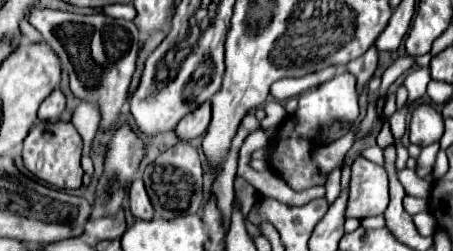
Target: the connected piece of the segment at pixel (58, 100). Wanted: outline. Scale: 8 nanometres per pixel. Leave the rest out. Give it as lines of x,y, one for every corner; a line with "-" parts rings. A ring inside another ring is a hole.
56,89
56,91
52,91
52,95
46,101
42,101
38,117
40,117
40,121
56,121
62,115
64,107
66,107
66,99
64,99
62,91

